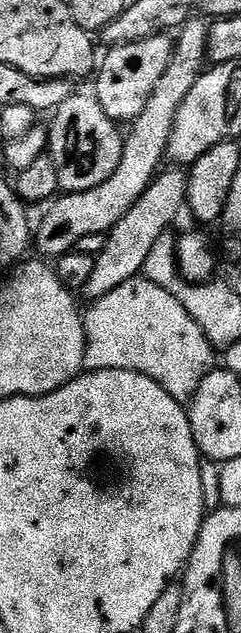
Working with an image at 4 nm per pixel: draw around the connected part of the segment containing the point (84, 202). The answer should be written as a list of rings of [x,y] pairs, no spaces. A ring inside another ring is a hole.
[[[197,18],[190,19],[180,29],[181,37],[176,37],[173,57],[163,78],[159,78],[159,86],[155,86],[147,106],[143,106],[143,114],[139,114],[137,119],[132,121],[133,133],[125,136],[123,158],[115,174],[111,174],[107,182],[91,190],[61,194],[52,201],[48,209],[50,212],[41,220],[41,229],[38,232],[36,229],[35,232],[35,248],[43,255],[60,258],[76,249],[79,238],[108,234],[127,214],[127,210],[131,210],[131,206],[135,206],[138,198],[149,189],[162,167],[161,159],[164,161],[169,151],[169,139],[173,133],[179,106],[183,106],[187,94],[191,94],[191,86],[195,86],[197,77],[207,64],[205,47],[209,29],[200,22],[202,23]]]

